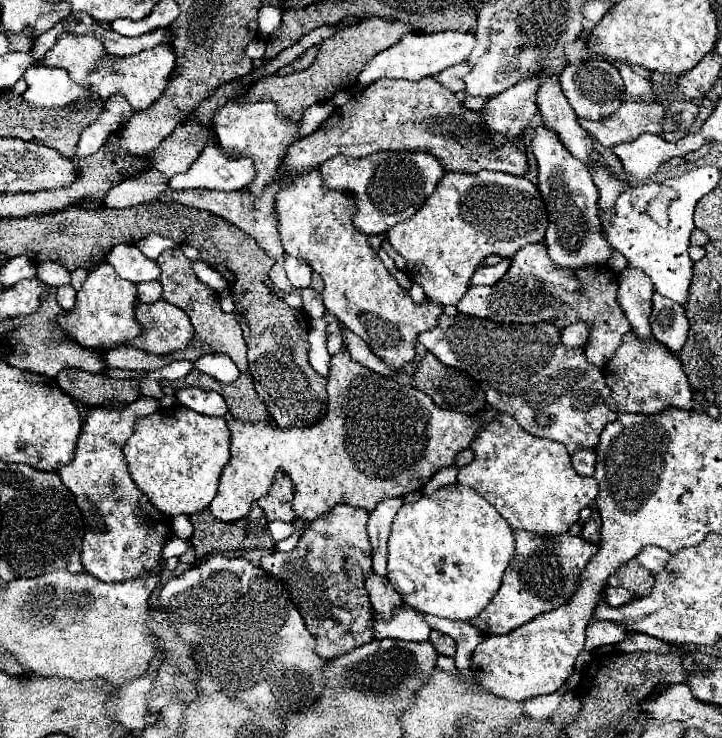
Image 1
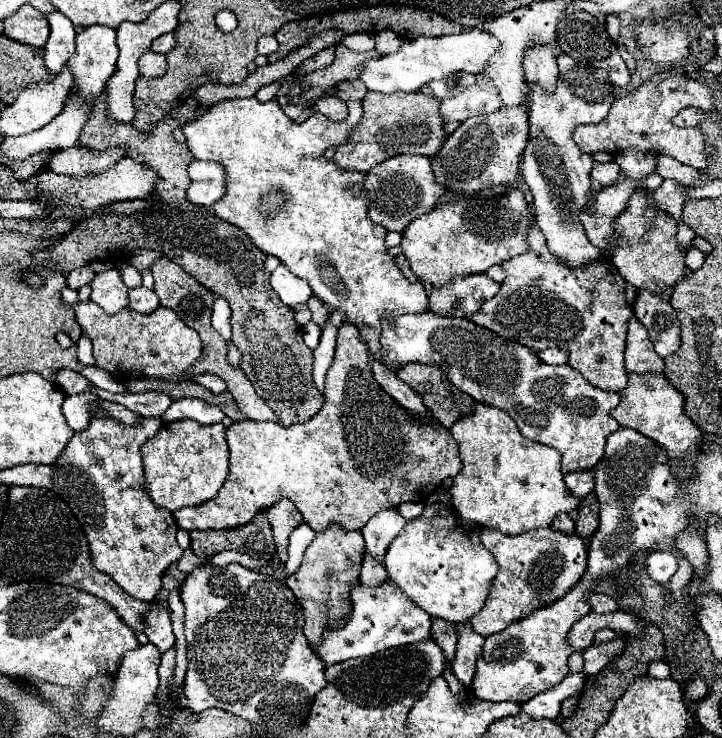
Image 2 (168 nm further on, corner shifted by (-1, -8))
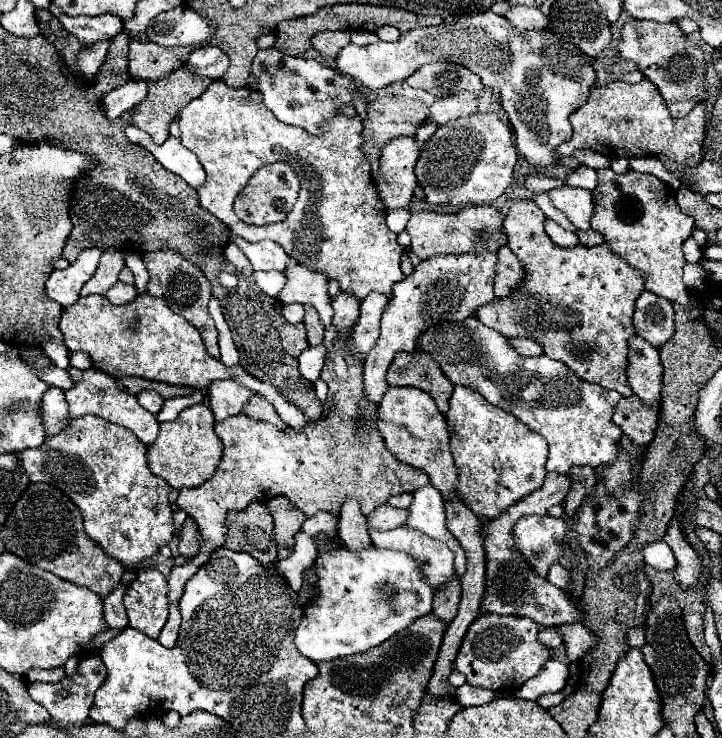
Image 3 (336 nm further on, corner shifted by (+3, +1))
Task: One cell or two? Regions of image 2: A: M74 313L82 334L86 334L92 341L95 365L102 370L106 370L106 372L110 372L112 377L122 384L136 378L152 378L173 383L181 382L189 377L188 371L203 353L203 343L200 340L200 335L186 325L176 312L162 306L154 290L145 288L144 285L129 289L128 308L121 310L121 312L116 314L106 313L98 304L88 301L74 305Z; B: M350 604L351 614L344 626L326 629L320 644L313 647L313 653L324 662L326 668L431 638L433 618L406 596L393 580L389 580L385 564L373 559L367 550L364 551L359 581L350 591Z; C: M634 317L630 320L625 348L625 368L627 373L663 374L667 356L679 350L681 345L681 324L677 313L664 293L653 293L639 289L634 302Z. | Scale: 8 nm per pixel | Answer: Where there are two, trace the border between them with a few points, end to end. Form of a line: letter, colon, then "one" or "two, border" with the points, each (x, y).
A: two, border (160, 305), (148, 313), (141, 313), (128, 308)
B: two, border (388, 580), (386, 579), (374, 586), (358, 583)
C: two, border (634, 316), (647, 331), (647, 336), (653, 349), (663, 359)

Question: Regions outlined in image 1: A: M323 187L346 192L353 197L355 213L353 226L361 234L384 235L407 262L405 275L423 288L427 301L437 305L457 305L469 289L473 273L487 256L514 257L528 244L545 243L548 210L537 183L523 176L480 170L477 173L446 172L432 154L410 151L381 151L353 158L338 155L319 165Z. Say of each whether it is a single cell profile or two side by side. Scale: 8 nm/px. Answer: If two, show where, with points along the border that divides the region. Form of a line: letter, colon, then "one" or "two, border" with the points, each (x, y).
A: two, border (446, 172), (438, 180), (434, 190), (407, 219), (399, 221), (383, 234)

